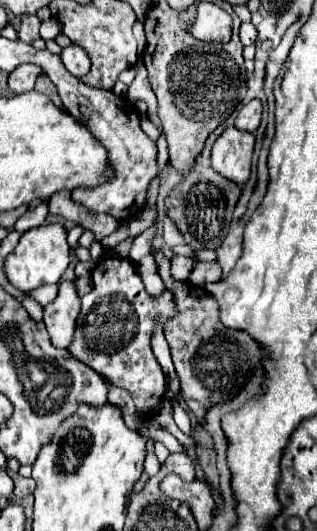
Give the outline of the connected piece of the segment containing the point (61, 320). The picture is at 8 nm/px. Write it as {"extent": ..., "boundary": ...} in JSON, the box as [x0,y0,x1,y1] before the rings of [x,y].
{"extent":[44,281,80,347],"boundary":[[[60,281],[56,299],[44,307],[44,323],[48,327],[52,345],[68,347],[76,329],[76,317],[80,313],[80,297],[74,281]]]}

